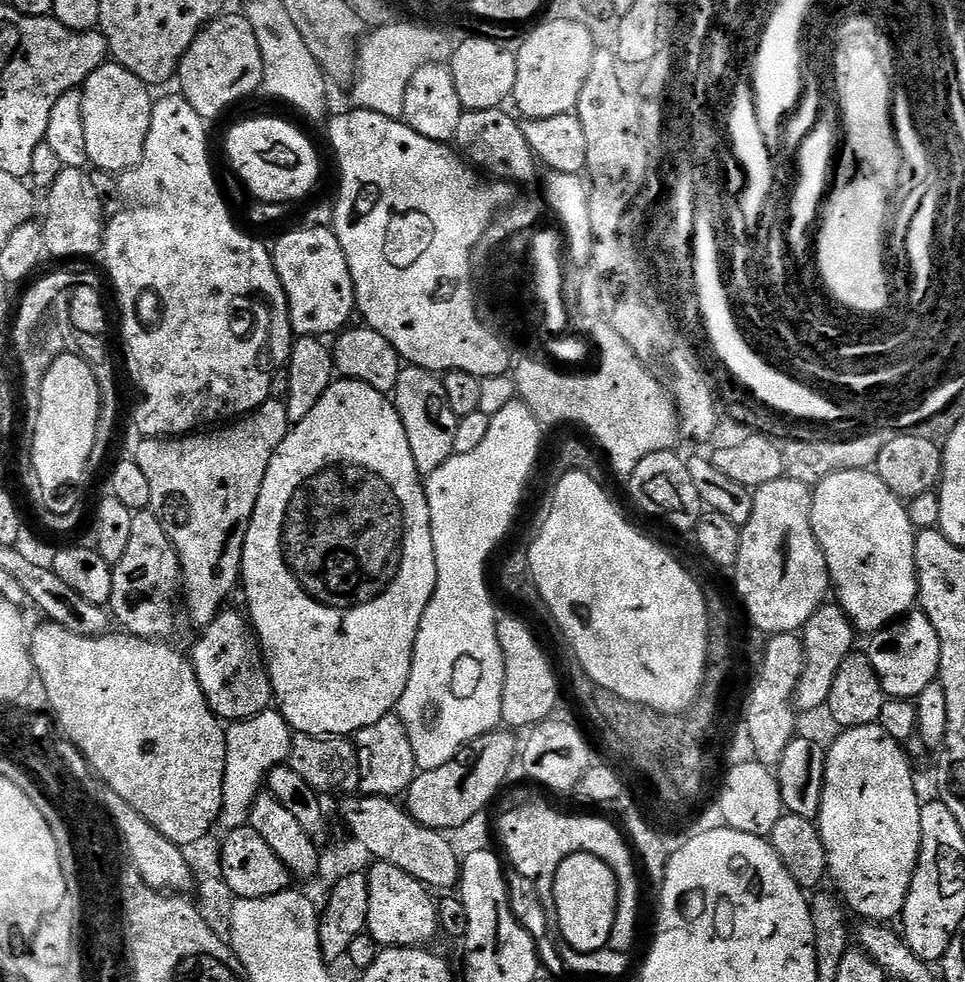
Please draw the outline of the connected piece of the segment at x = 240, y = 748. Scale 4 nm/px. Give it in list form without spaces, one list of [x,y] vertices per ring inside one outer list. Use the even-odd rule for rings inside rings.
[[[271,708],[250,719],[233,721],[224,733],[226,764],[222,778],[222,810],[217,825],[224,832],[243,828],[248,823],[249,810],[272,768],[283,765],[289,756],[293,732],[279,709]]]

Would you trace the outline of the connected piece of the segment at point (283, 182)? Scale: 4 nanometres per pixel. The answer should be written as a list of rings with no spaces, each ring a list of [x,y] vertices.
[[[260,116],[257,120],[244,120],[236,124],[228,132],[224,140],[224,148],[228,151],[228,164],[236,171],[238,179],[244,183],[249,197],[265,200],[271,204],[291,205],[291,200],[300,200],[312,192],[316,179],[320,176],[320,156],[316,148],[295,128],[276,116]]]

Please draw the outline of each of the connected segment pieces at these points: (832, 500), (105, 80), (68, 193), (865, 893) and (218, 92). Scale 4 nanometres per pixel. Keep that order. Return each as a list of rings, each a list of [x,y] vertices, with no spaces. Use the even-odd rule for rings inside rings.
[[[875,471],[834,472],[815,485],[812,493],[812,529],[820,543],[835,599],[861,633],[875,634],[913,611],[918,600],[914,546],[918,529],[908,517],[905,501],[895,496]]]
[[[106,62],[82,85],[82,130],[86,134],[86,154],[88,164],[93,169],[109,174],[123,174],[130,168],[136,167],[142,158],[142,150],[146,142],[146,134],[150,130],[150,114],[154,96],[151,96],[149,85],[143,84],[130,70],[121,64]]]
[[[61,168],[58,178],[46,190],[48,201],[44,204],[44,220],[42,219],[42,248],[52,256],[96,256],[101,255],[104,246],[105,213],[100,213],[101,201],[92,197],[88,189],[87,175],[78,168]]]
[[[879,723],[858,726],[857,728],[845,728],[839,733],[841,736],[826,748],[824,758],[824,789],[822,790],[822,806],[818,817],[818,827],[820,837],[826,846],[828,855],[828,870],[830,880],[836,883],[835,891],[842,897],[843,903],[849,909],[851,907],[858,915],[864,916],[868,922],[892,922],[892,919],[899,917],[904,911],[904,903],[908,897],[908,891],[912,885],[912,876],[916,873],[916,863],[920,857],[920,806],[922,797],[916,793],[916,780],[912,777],[912,768],[908,765],[908,756],[903,752],[901,741],[886,734],[886,730],[881,728]]]
[[[221,14],[205,24],[180,59],[179,91],[205,122],[212,122],[215,116],[222,115],[231,104],[246,99],[251,92],[259,93],[263,82],[258,41],[249,22],[243,14],[228,15]]]

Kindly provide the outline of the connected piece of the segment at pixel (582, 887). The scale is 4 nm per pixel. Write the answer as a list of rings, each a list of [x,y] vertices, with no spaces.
[[[574,853],[556,868],[551,907],[557,914],[561,941],[568,943],[574,951],[592,952],[608,947],[617,906],[616,879],[602,858],[594,854]]]

